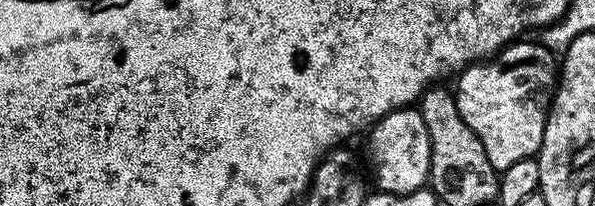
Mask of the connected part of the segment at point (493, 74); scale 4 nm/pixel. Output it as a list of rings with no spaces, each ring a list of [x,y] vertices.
[[[520,38],[501,48],[495,56],[468,65],[463,72],[455,77],[456,88],[454,95],[458,114],[478,134],[482,147],[486,149],[486,158],[490,158],[490,166],[494,166],[497,173],[505,172],[514,162],[533,159],[542,146],[542,138],[548,121],[550,101],[558,83],[558,60],[554,57],[553,49],[547,48],[543,42],[536,44],[529,38]]]

